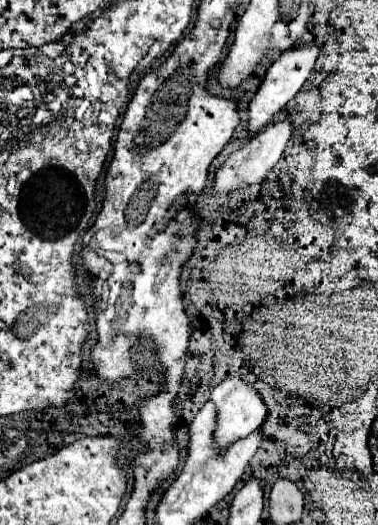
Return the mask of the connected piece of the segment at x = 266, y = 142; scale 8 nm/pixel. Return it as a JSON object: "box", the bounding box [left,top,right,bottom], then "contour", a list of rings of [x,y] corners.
{"box":[213,116,293,194],"contour":[[[287,116],[287,118],[279,120],[279,122],[271,122],[269,126],[261,128],[255,136],[251,136],[217,170],[213,192],[215,194],[225,194],[229,190],[239,190],[239,188],[249,186],[249,184],[259,184],[265,178],[267,170],[271,170],[279,162],[279,158],[281,158],[281,154],[283,154],[283,150],[287,146],[287,140],[291,138],[291,128],[293,128],[293,120],[291,120],[291,116]]]}

